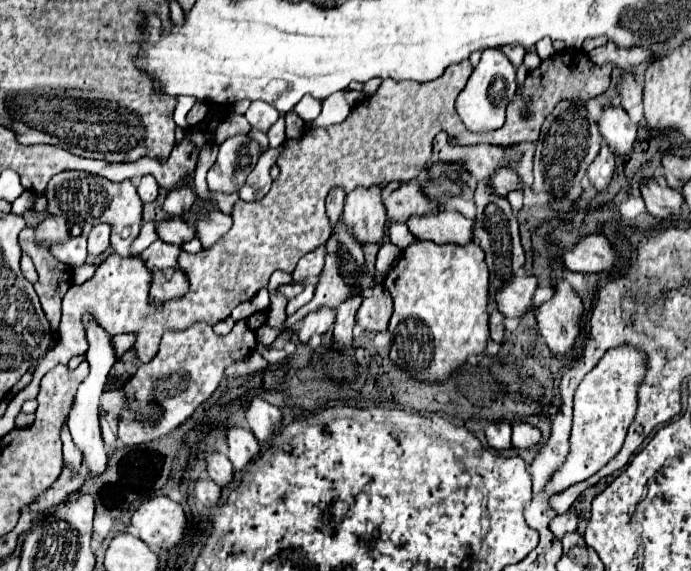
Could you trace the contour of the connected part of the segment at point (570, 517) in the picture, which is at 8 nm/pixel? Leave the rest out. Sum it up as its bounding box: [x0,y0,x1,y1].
[550,510,578,538]

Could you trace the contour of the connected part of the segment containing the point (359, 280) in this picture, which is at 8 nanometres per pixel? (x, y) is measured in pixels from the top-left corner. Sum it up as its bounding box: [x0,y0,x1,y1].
[294,220,376,320]

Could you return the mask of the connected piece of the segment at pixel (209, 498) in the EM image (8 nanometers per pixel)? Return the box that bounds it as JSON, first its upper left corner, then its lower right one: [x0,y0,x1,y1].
[194,478,220,508]

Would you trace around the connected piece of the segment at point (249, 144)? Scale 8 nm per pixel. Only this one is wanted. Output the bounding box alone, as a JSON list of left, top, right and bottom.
[208,134,262,192]

